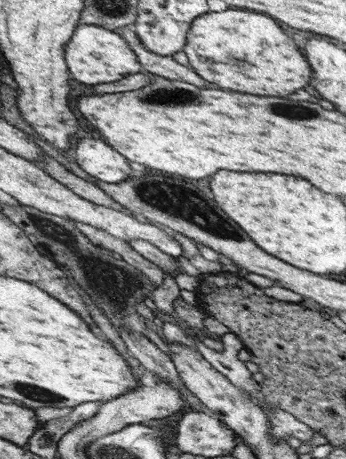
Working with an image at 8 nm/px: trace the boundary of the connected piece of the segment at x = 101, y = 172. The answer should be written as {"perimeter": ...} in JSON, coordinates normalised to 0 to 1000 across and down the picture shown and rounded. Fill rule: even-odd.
{"perimeter":[[[234,301],[220,316],[220,355],[280,392],[315,401],[361,397],[382,381],[373,355],[321,318],[275,301]]]}

